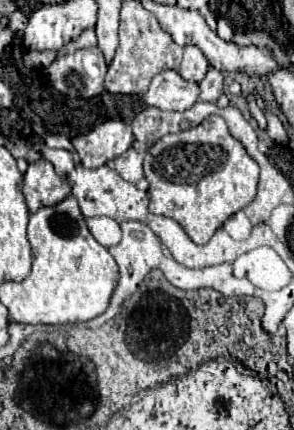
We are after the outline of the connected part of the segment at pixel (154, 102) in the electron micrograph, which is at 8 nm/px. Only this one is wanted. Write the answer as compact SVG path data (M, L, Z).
M162 71L144 93L144 103L162 111L186 111L198 101L198 91L198 83L184 81L176 71Z

